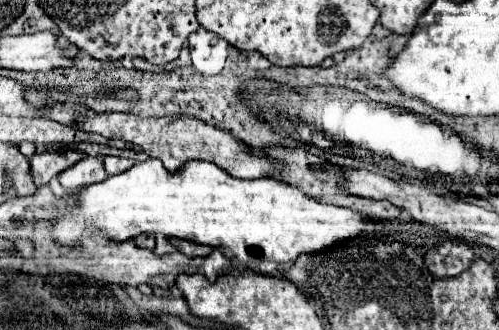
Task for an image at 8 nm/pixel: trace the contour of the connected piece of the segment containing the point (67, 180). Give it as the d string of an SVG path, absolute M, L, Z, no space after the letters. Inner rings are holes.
M85 155L77 165L73 165L73 169L67 169L59 177L67 195L77 195L83 187L105 181L105 179L107 179L107 173L103 169L103 161L93 159L89 155Z

